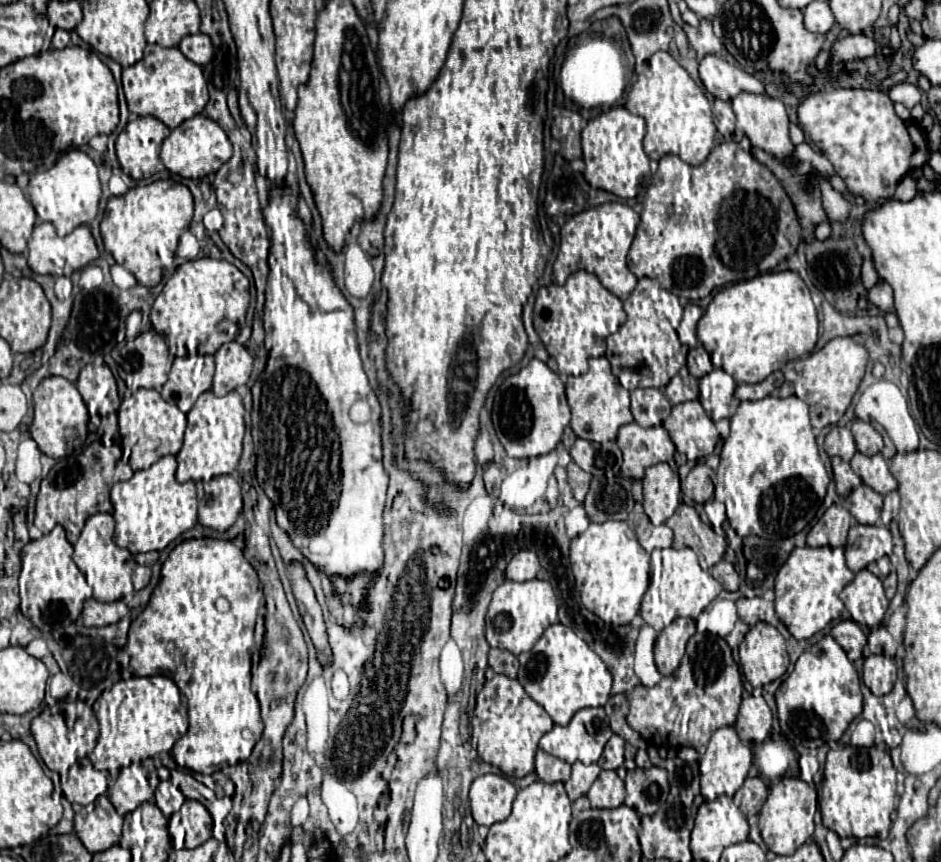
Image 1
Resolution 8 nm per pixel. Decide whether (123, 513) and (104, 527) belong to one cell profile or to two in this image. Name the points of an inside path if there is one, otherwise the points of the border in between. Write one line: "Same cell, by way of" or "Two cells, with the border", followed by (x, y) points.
Two cells, with the border (111, 513), (115, 520), (114, 542), (120, 548), (125, 548), (126, 550), (129, 550), (133, 555), (135, 555)

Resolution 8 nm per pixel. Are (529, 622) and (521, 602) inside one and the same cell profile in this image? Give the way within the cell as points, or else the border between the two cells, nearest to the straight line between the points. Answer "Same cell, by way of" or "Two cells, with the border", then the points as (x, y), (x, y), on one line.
Same cell, by way of (531, 610)

